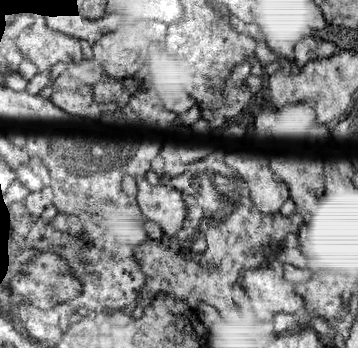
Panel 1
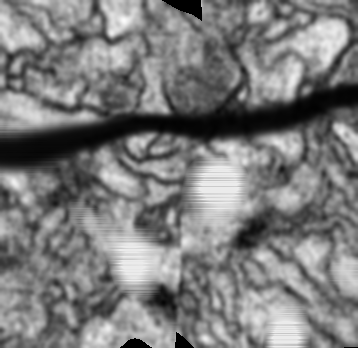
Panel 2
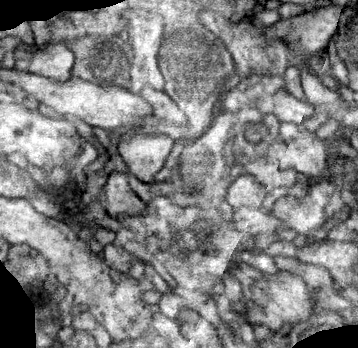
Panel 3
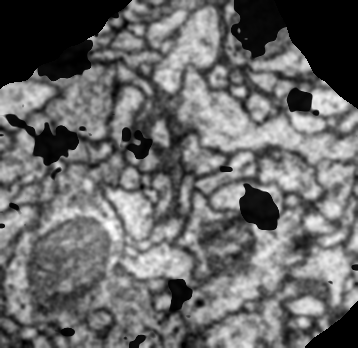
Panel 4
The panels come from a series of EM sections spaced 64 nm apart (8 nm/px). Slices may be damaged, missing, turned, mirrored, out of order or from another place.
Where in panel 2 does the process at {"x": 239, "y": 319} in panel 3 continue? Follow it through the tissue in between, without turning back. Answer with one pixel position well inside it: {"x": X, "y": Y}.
{"x": 203, "y": 335}

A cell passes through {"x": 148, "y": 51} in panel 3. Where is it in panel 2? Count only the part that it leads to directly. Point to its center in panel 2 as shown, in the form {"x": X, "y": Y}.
{"x": 154, "y": 107}

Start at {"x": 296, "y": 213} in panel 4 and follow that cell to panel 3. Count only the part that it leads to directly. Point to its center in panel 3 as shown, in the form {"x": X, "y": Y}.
{"x": 196, "y": 250}

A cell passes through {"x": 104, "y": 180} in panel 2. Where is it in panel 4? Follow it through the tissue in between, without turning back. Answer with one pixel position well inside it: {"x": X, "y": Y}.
{"x": 165, "y": 261}

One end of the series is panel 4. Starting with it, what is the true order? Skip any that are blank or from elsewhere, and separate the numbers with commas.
4, 1, 2, 3

